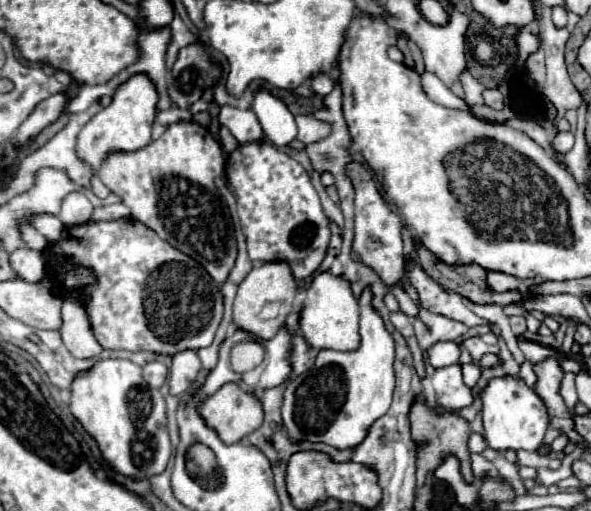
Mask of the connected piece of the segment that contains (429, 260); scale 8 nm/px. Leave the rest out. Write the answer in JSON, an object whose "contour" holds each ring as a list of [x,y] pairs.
{"contour":[[[414,238],[414,244],[418,246],[418,262],[422,266],[422,270],[436,280],[440,286],[466,296],[468,300],[476,302],[476,304],[512,304],[512,302],[520,302],[522,300],[522,290],[512,290],[512,292],[492,292],[486,286],[486,270],[478,264],[454,264],[448,266],[444,262],[440,262],[430,250],[426,250],[418,238]]]}

